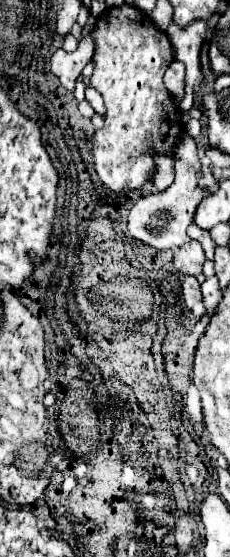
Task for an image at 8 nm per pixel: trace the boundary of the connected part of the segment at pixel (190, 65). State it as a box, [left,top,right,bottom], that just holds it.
[165,20,207,112]

